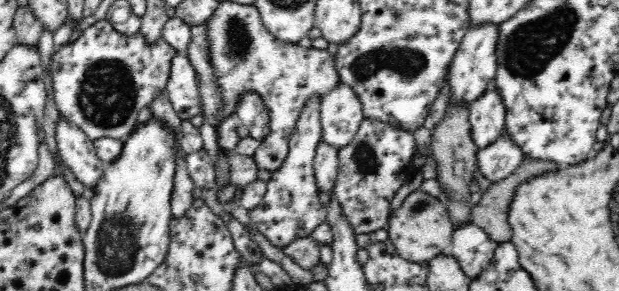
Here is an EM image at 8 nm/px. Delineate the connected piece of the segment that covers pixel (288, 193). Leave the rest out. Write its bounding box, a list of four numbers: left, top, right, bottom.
[250,98,327,249]

